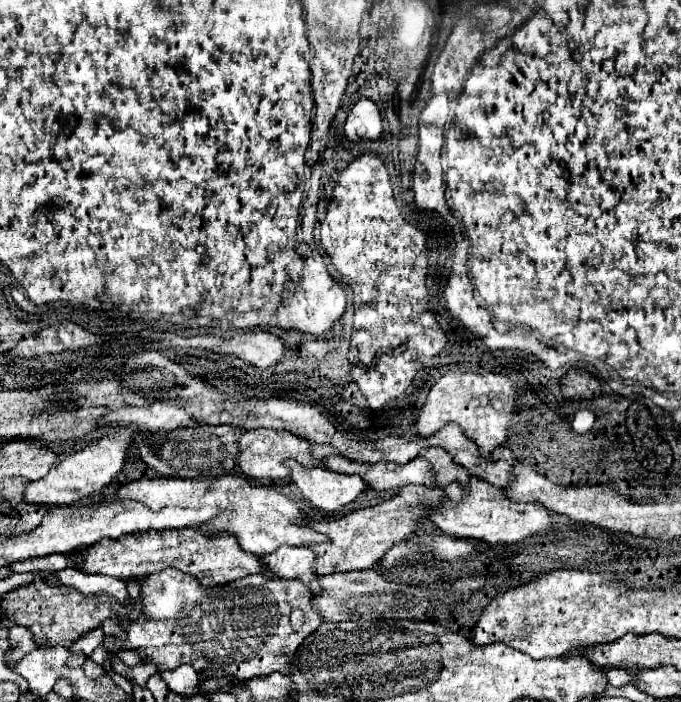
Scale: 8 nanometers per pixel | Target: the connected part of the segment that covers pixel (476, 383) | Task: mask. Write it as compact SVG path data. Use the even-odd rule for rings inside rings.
M446 374L430 390L428 400L412 426L418 434L426 436L438 432L448 422L460 424L464 434L476 442L478 450L488 456L506 440L506 430L516 406L516 390L504 374Z

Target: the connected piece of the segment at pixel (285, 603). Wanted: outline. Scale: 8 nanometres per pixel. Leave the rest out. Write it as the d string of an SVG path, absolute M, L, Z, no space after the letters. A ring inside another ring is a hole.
M166 568L162 572L154 572L148 576L138 578L122 578L122 582L136 582L140 586L140 600L142 600L142 614L140 618L130 618L126 632L126 640L116 638L116 650L138 650L142 662L156 664L158 672L174 670L182 662L190 664L196 672L210 670L230 674L236 680L250 680L256 676L268 676L272 672L282 672L290 676L292 658L296 654L296 646L302 640L318 630L322 624L320 614L312 606L312 594L308 586L300 580L286 580L286 578L272 578L266 574L252 574L240 580L234 580L224 586L204 588L196 584L194 576L188 576L176 568ZM292 608L300 608L306 614L306 622L300 632L292 632L290 628L290 612Z

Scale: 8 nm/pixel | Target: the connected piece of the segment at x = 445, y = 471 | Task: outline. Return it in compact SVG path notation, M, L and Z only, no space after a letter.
M424 448L422 456L426 460L432 462L434 466L434 474L436 474L436 482L458 482L462 488L468 486L470 482L470 472L460 468L460 464L456 464L448 452L444 452L444 448Z

